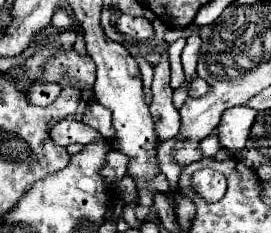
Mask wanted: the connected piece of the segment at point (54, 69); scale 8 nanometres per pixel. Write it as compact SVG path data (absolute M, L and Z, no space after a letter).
M60 50L52 62L44 68L46 84L58 86L76 86L80 92L92 90L96 80L96 66L88 54L78 54L76 50Z

